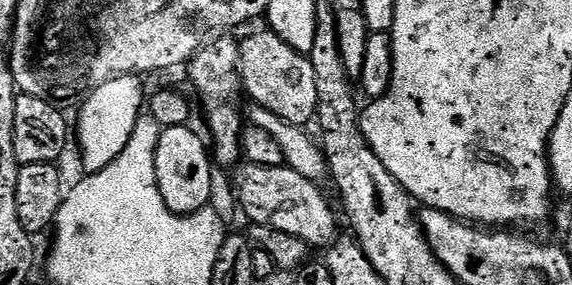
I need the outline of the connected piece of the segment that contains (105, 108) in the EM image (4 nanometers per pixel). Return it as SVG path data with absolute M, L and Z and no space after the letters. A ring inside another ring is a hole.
M135 74L118 76L102 84L82 101L83 109L79 112L79 148L83 151L84 169L82 171L84 173L90 174L105 170L105 166L112 164L117 158L117 154L121 154L121 150L125 150L125 146L133 134L133 126L137 126L139 117L145 108L145 92L143 96L143 88L139 85L139 80L140 77Z

